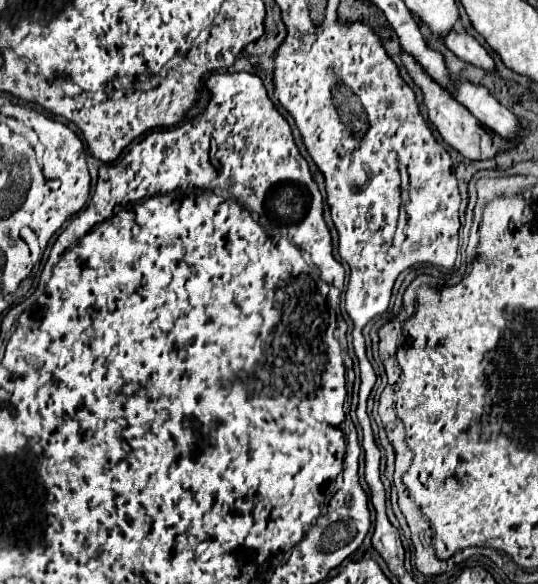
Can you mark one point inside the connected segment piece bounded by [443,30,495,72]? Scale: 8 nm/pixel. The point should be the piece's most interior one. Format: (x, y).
(465, 47)

